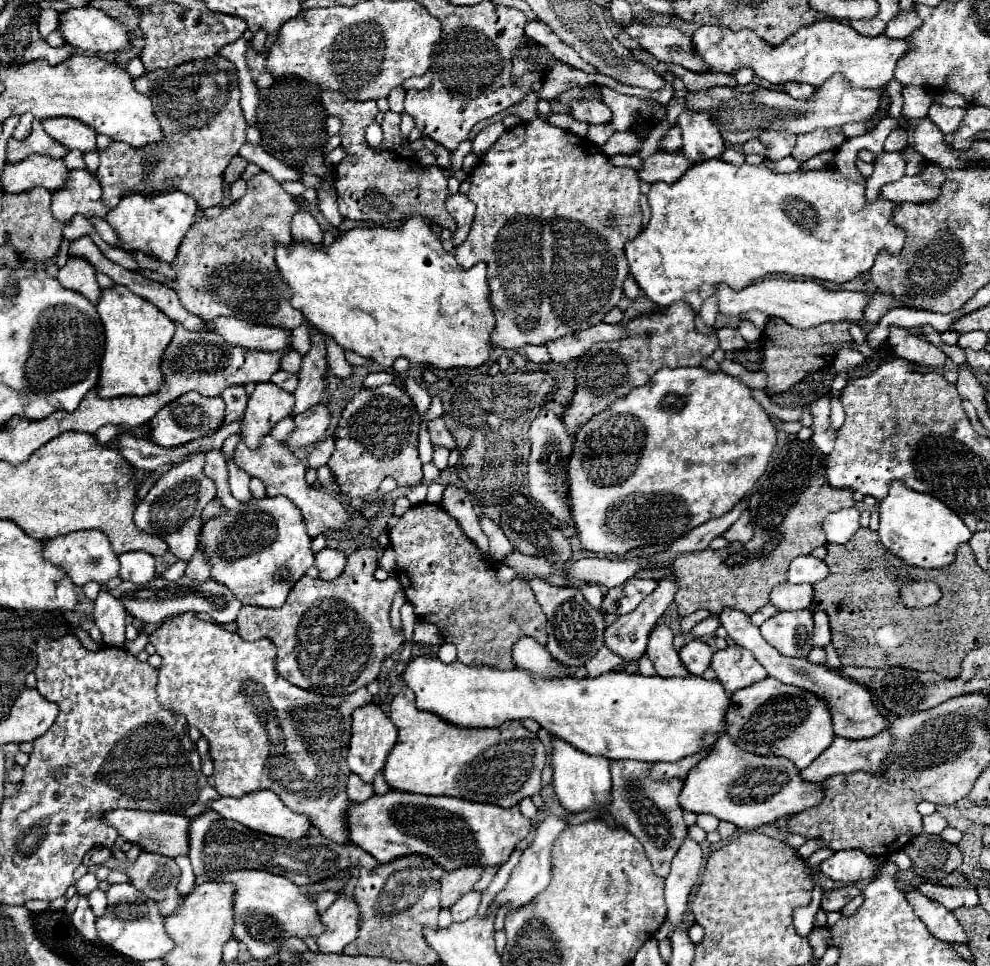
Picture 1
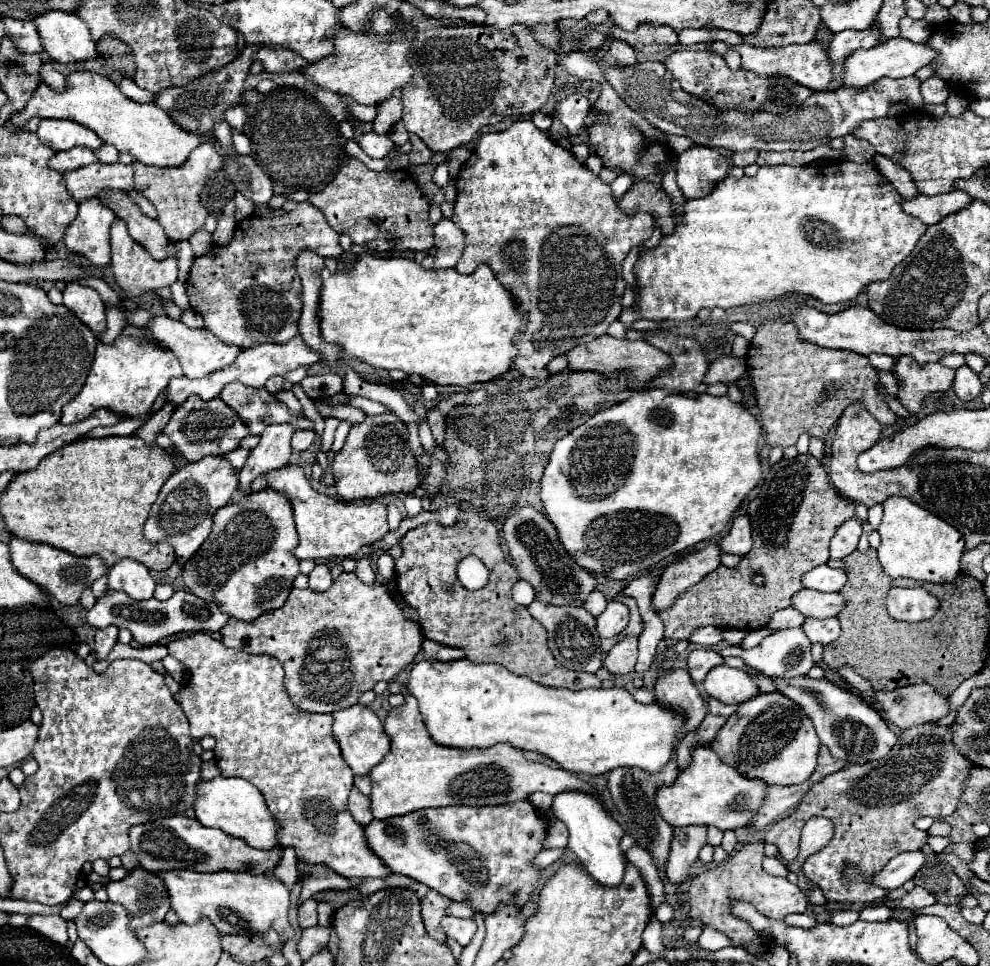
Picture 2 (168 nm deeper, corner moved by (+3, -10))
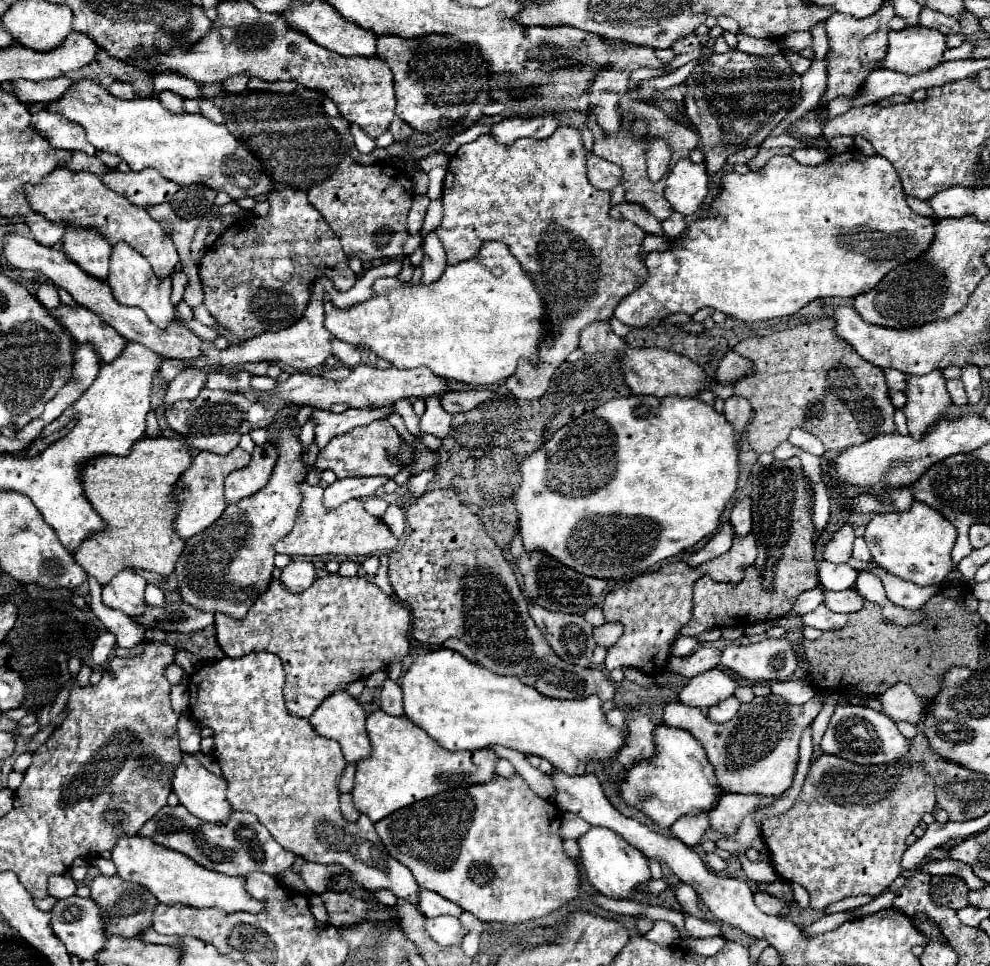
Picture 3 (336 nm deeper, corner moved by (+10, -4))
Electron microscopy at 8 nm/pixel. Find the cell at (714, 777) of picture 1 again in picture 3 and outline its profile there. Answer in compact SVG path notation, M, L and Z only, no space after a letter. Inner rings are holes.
M668 725L656 727L654 739L658 745L656 755L650 761L638 761L630 765L620 775L618 781L622 799L628 805L638 807L664 829L678 821L678 817L708 813L708 809L714 809L718 797L726 795L726 791L716 785L714 767L710 765L702 745L688 731Z

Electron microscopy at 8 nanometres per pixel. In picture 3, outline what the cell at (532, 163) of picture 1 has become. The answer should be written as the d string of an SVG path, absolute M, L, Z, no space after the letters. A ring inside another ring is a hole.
M572 127L556 129L554 135L542 141L524 137L512 145L502 145L492 135L480 135L476 141L462 145L452 157L444 179L442 199L444 219L436 231L446 249L448 265L476 257L484 241L504 241L522 269L530 273L534 287L538 287L538 293L546 303L544 319L550 341L538 349L538 361L534 365L522 361L518 373L506 379L506 387L514 397L538 399L546 393L558 365L578 347L582 329L596 321L608 321L620 299L646 279L646 267L638 259L640 243L646 233L626 219L612 219L608 215L610 193L594 189L588 183L582 139Z

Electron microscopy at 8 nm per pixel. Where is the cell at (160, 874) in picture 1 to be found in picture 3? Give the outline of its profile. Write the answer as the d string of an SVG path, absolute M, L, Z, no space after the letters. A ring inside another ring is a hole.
M98 875L92 885L92 899L104 907L104 917L106 917L106 933L108 935L122 935L122 937L134 937L138 935L142 929L148 929L152 927L152 913L154 913L154 905L158 903L158 899L142 889L142 885L134 885L134 883L128 883L124 879L120 879L118 875L114 877L106 877L106 875Z

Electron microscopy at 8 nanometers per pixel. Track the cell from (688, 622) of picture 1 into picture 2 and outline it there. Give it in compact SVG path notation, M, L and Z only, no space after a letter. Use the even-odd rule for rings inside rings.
M703 627L701 631L695 631L695 633L691 635L691 643L703 645L703 647L719 645L719 643L723 643L723 629L717 629L717 627Z

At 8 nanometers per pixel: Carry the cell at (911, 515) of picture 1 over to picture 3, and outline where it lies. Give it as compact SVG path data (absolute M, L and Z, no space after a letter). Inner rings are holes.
M914 501L912 507L906 511L878 513L866 525L864 539L868 543L874 563L890 571L892 575L898 575L900 579L912 581L916 585L938 585L956 567L950 559L950 551L956 541L956 529L926 503Z

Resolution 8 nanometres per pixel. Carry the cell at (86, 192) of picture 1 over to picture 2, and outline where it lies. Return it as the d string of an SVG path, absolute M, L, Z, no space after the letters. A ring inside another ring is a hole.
M87 199L79 203L77 219L67 227L63 243L69 251L89 259L91 267L105 269L111 261L109 229L115 215L97 203L97 199Z

